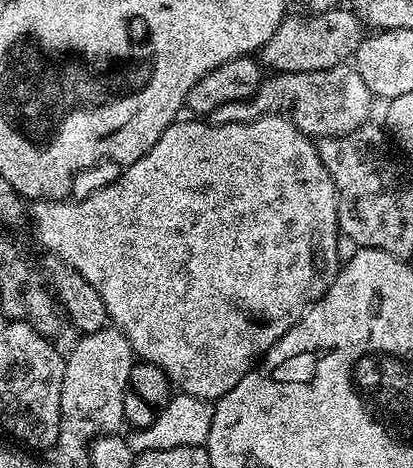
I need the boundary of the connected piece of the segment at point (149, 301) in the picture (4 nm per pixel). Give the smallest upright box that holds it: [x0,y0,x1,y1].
[29,115,341,402]

